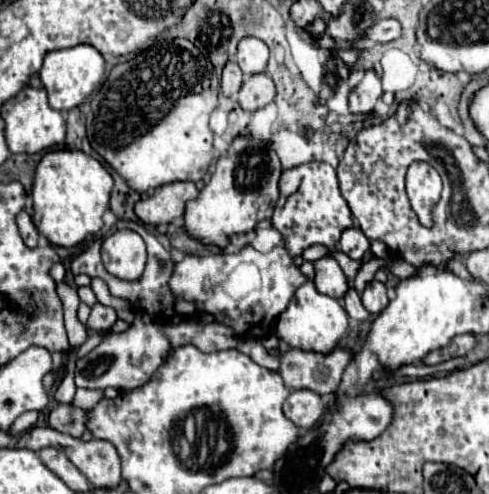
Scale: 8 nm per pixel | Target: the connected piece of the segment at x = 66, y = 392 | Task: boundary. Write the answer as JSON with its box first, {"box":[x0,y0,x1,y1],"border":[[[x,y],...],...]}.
{"box":[55,351,77,404],"border":[[[70,351],[67,356],[66,372],[62,380],[57,384],[55,391],[55,400],[58,403],[72,404],[76,392],[76,385],[74,383],[74,371],[77,361],[77,355]]]}

